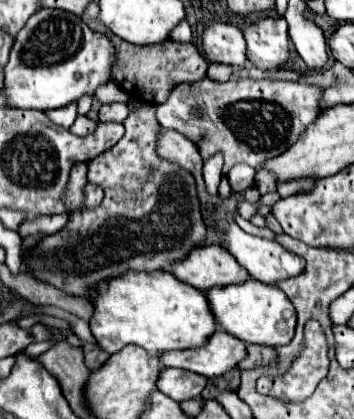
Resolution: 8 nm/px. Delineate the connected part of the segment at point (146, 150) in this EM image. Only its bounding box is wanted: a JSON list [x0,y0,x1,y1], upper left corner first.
[26,104,206,296]

